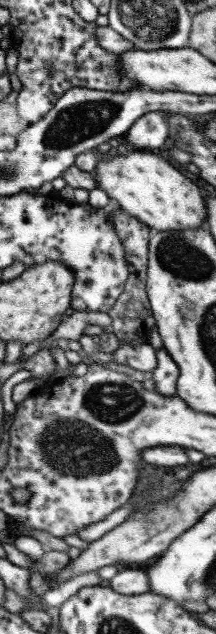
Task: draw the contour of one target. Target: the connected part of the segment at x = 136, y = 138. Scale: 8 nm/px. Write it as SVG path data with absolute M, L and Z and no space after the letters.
M151 111L144 114L126 134L119 137L129 149L139 149L139 151L149 151L154 148L162 149L167 145L169 136L169 117L165 111Z

